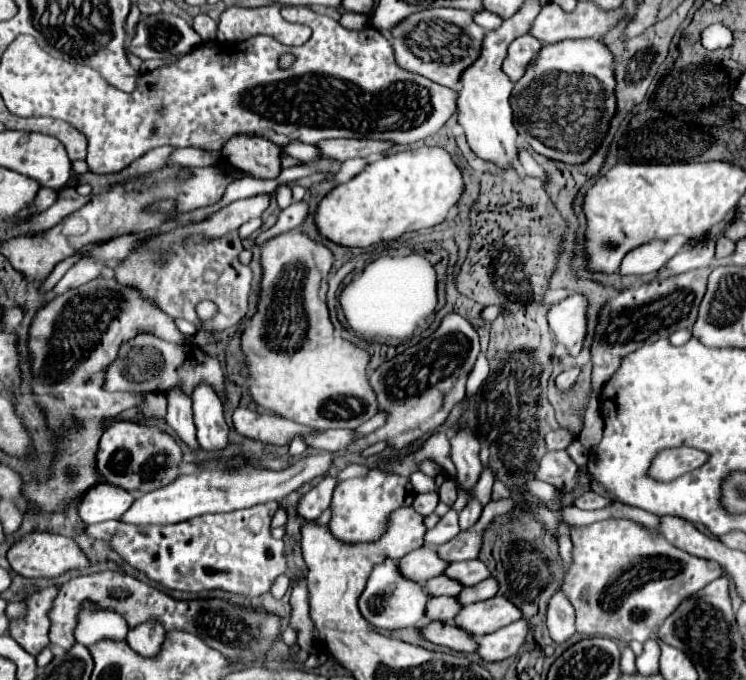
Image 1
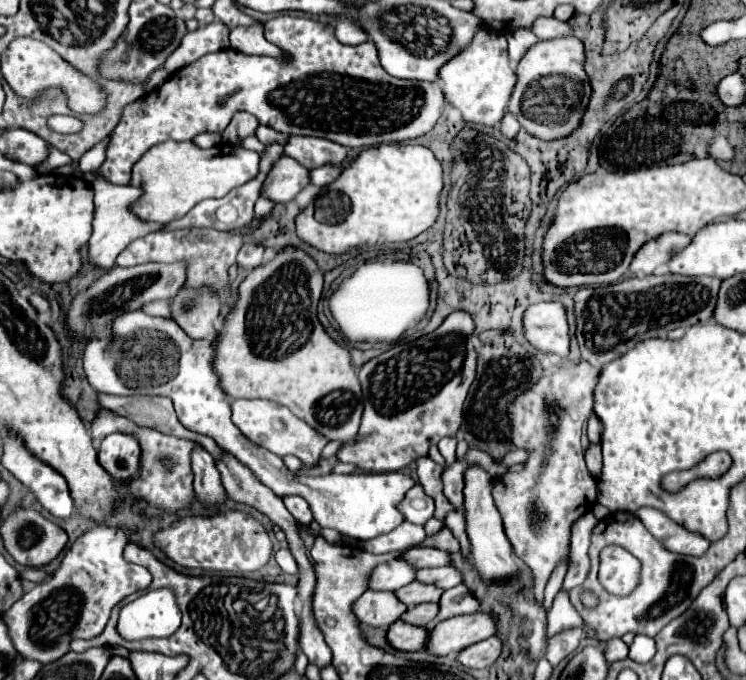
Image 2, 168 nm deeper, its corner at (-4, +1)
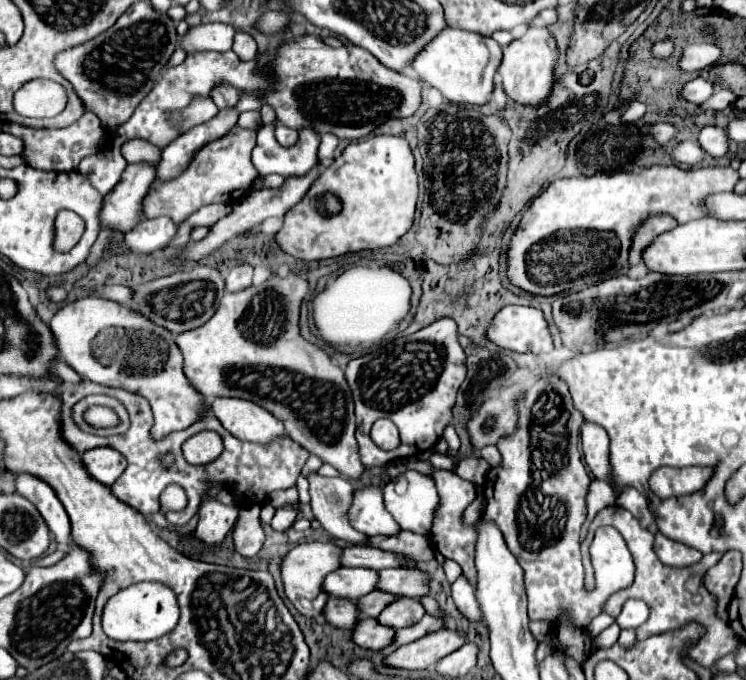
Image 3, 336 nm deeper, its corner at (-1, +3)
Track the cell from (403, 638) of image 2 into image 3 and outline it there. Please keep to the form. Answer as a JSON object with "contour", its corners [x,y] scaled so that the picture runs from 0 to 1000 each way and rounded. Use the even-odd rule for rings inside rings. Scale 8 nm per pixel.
{"contour":[[[481,910],[476,916],[471,940],[476,949],[481,949],[487,954],[508,957],[527,943],[527,934],[529,934],[529,928],[524,928],[524,922],[508,919],[505,910]]]}

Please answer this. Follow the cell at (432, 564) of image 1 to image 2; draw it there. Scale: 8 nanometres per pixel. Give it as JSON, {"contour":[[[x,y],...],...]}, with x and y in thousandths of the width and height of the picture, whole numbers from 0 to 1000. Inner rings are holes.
{"contour":[[[542,822],[512,828],[504,834],[501,846],[496,849],[496,866],[531,869],[531,866],[558,854],[558,843],[560,843],[560,837]]]}

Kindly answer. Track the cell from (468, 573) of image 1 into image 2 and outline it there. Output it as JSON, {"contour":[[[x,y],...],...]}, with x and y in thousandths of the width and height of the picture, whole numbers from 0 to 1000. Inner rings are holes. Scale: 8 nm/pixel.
{"contour":[[[606,831],[584,834],[584,837],[563,837],[560,854],[579,857],[579,860],[587,860],[592,866],[603,866],[603,863],[611,863],[619,857],[619,840],[614,840]]]}

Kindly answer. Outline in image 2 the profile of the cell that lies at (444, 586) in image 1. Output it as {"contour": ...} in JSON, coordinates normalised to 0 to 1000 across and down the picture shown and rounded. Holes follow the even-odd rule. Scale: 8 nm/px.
{"contour":[[[555,854],[555,860],[544,860],[544,863],[534,866],[531,872],[534,872],[534,881],[539,881],[539,887],[544,887],[547,893],[558,893],[560,887],[590,884],[595,869],[587,866],[584,860],[571,860],[571,857]]]}

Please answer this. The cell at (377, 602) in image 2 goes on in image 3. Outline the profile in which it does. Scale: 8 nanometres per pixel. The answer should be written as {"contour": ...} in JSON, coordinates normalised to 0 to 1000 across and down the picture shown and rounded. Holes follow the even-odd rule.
{"contour":[[[441,881],[433,893],[433,910],[438,919],[452,922],[452,925],[473,925],[479,916],[476,904],[476,887],[468,881]]]}

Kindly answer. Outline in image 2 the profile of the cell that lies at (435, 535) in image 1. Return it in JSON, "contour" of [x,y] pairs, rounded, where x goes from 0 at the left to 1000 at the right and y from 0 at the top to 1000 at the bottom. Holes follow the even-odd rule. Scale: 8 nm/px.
{"contour":[[[606,681],[595,696],[592,696],[592,710],[595,710],[595,728],[601,737],[609,743],[609,751],[619,751],[619,719],[622,719],[622,681]]]}

